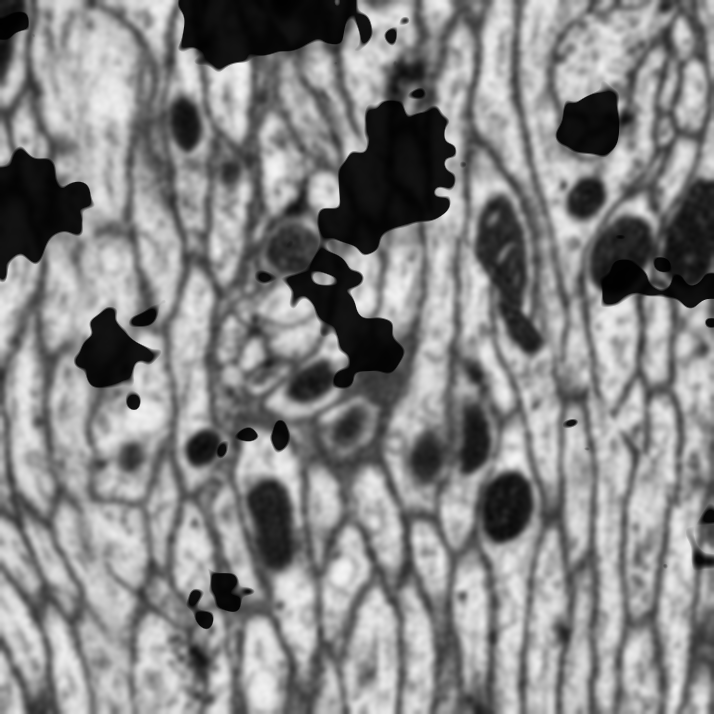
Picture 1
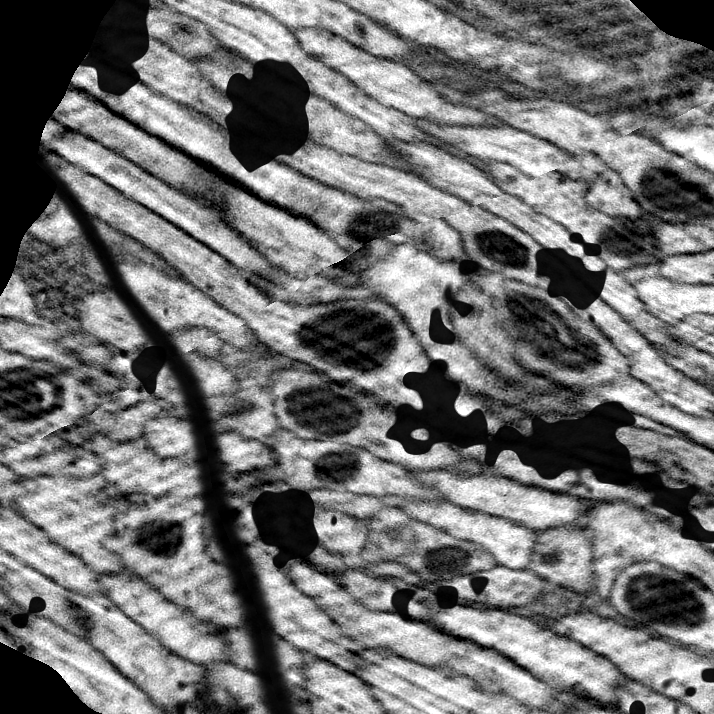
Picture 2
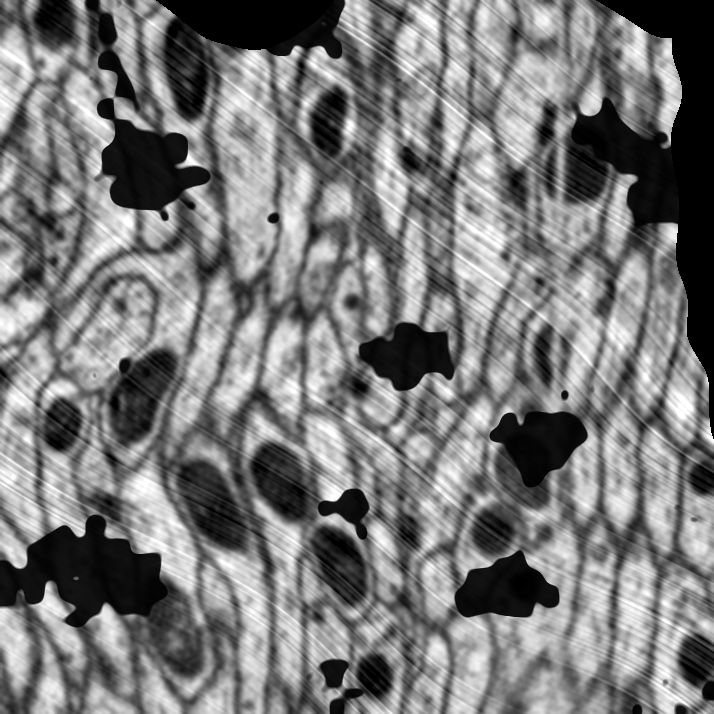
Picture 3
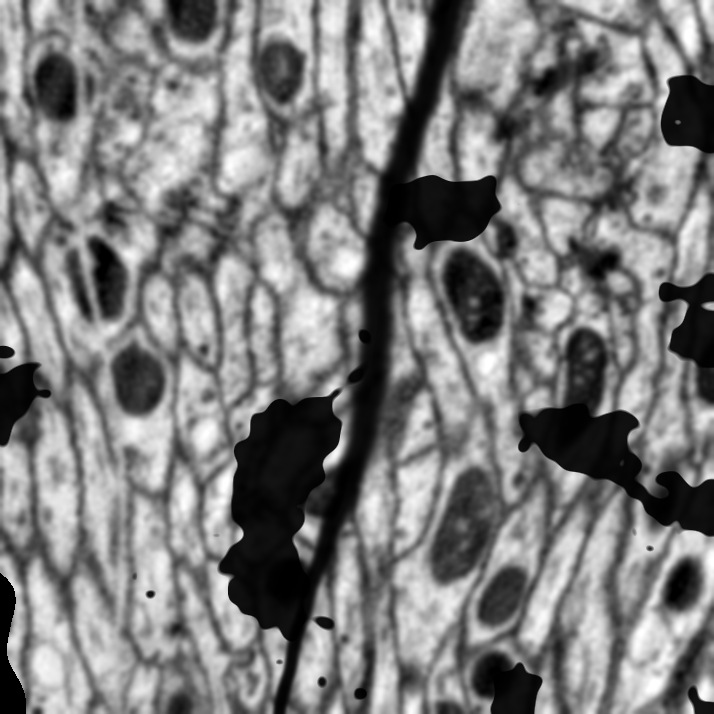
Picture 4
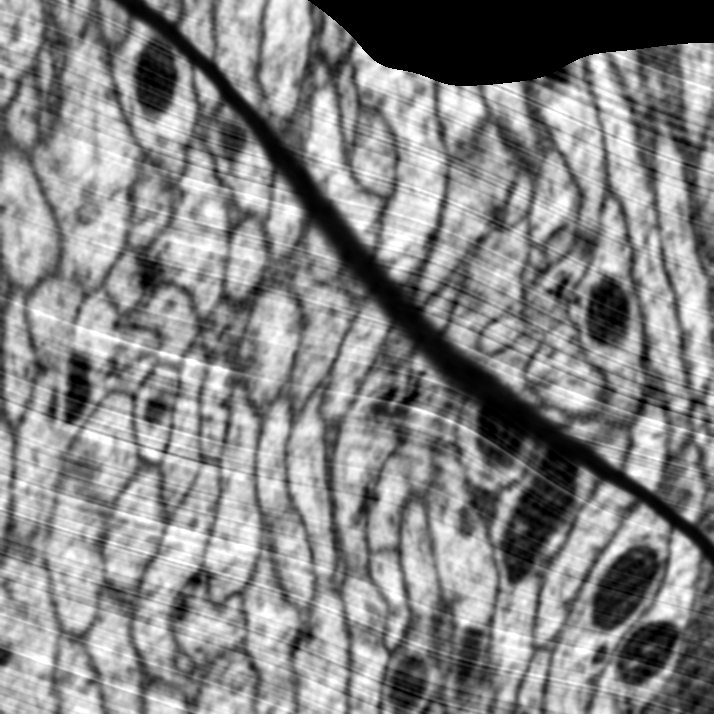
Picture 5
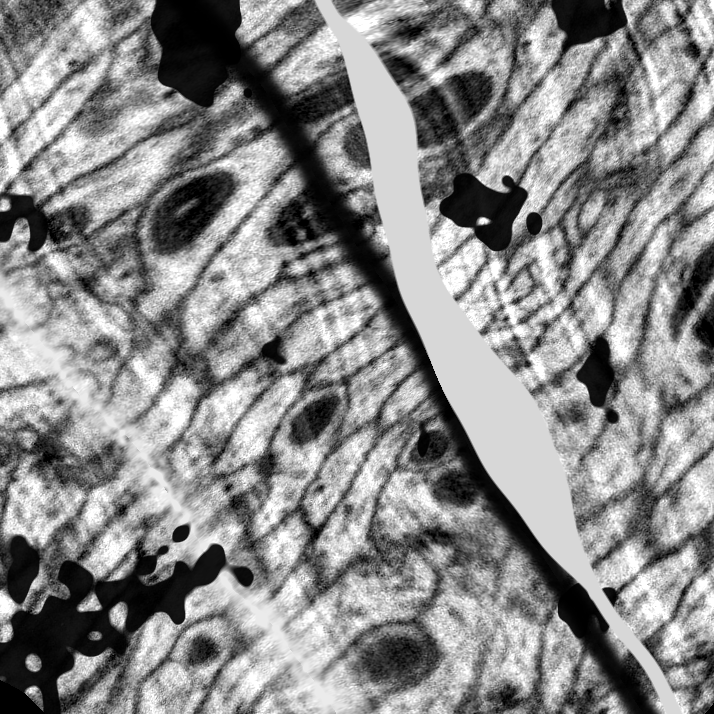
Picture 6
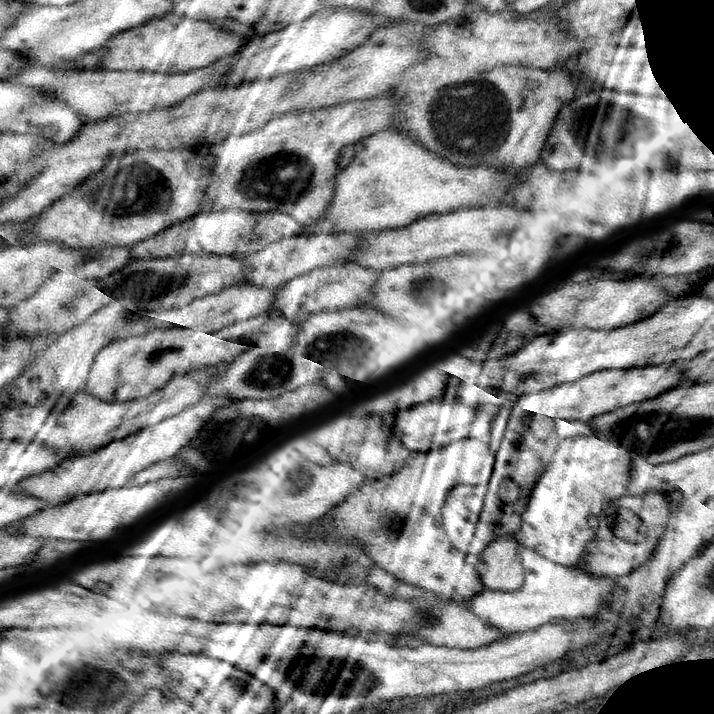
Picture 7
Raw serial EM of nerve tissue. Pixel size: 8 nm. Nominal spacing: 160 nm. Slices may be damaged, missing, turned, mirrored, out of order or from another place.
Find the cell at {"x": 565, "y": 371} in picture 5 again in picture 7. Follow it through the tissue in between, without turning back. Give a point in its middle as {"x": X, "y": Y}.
{"x": 501, "y": 569}

